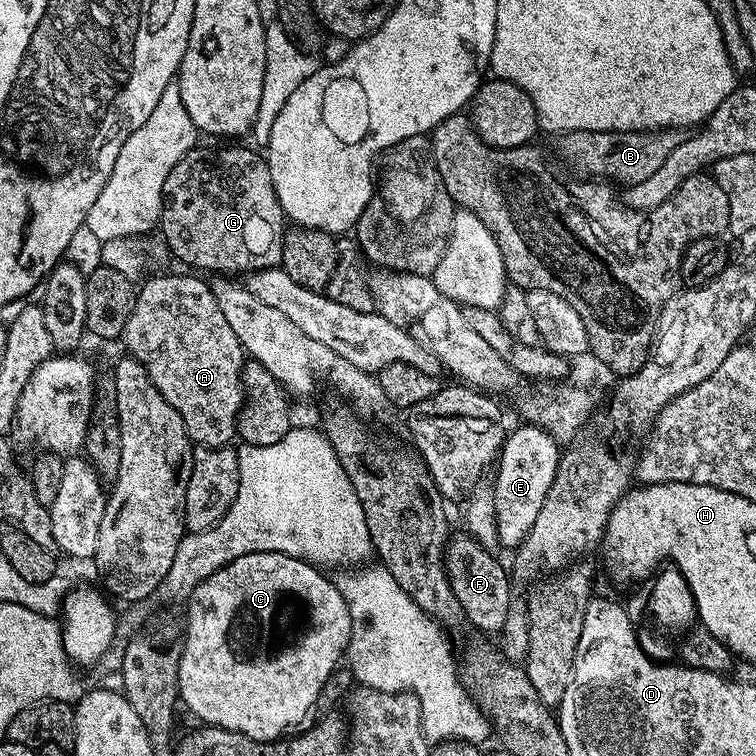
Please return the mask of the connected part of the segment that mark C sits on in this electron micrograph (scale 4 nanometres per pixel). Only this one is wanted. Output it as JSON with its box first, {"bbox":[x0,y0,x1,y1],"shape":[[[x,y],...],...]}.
{"bbox":[177,552,351,740],"shape":[[[254,552],[252,554],[242,554],[242,558],[234,558],[234,562],[230,562],[226,566],[222,566],[217,569],[216,572],[206,576],[203,581],[195,589],[193,589],[191,596],[188,598],[187,609],[186,609],[186,623],[182,628],[182,647],[180,649],[180,664],[177,667],[177,682],[179,684],[179,699],[186,702],[186,706],[190,706],[190,710],[194,710],[194,714],[198,714],[198,718],[205,725],[214,728],[225,728],[231,732],[237,732],[238,734],[246,734],[246,738],[254,738],[255,740],[279,740],[289,730],[295,729],[297,726],[303,725],[304,719],[308,716],[308,711],[316,704],[316,699],[320,696],[320,691],[324,688],[324,683],[332,676],[332,671],[336,668],[336,663],[342,660],[345,655],[348,638],[351,632],[351,624],[349,622],[349,610],[348,604],[344,601],[344,596],[341,595],[339,587],[335,583],[331,584],[322,573],[316,569],[307,560],[301,560],[299,556],[287,556],[281,552]]]}

